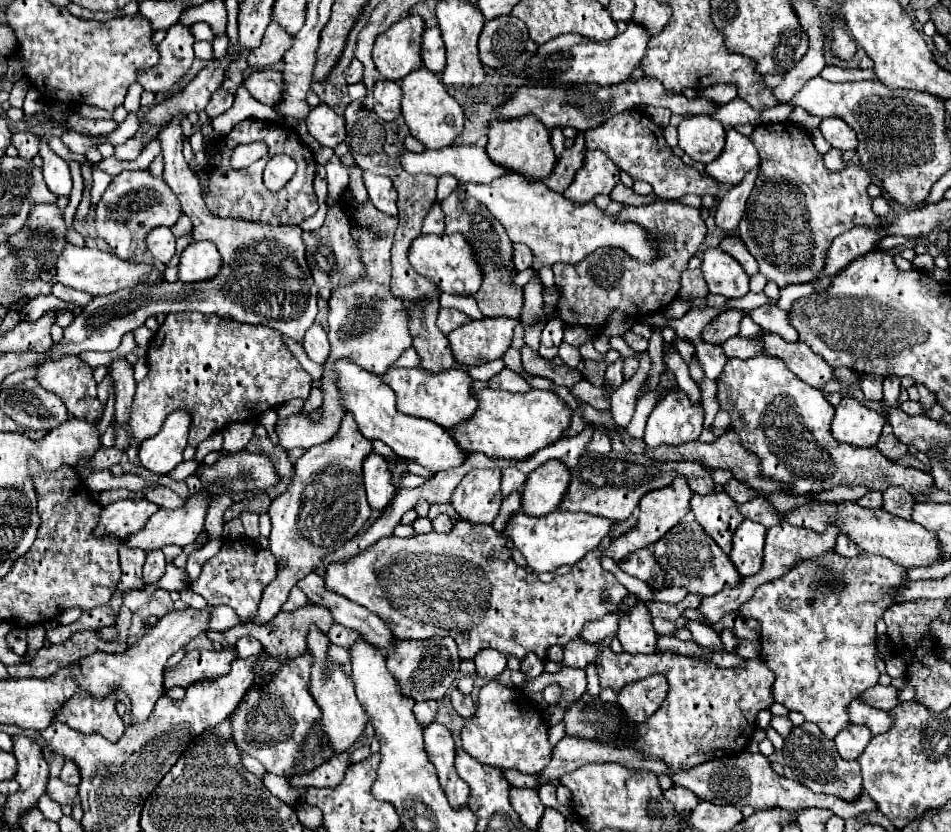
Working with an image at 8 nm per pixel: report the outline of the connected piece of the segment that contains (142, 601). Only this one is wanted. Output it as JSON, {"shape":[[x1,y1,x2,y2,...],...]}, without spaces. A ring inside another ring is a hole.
{"shape":[[144,586,144,590,130,590,130,594,124,596,124,604,132,612,138,612,138,610,142,610,150,602,150,598,154,596,154,590,156,590,154,586]]}

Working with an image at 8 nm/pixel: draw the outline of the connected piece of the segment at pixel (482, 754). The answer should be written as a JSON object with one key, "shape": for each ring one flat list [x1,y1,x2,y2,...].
{"shape":[[494,678,480,690,476,714,470,720,466,720,462,726,462,746,470,756,474,756,482,764,496,768,514,768,522,774,538,774,548,766,552,758,552,746,548,744,546,732,548,726,542,718,542,712,528,700,528,696,520,688,508,688,500,684,498,678]]}

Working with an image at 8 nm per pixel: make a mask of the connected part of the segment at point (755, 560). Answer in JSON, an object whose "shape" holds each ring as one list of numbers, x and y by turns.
{"shape":[[744,520,742,526,738,526,734,532,734,548,730,552,730,560,734,560,734,566,742,576,752,576,762,568,764,536,766,528,750,520]]}

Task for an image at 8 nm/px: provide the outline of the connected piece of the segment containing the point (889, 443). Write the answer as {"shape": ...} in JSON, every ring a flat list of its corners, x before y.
{"shape":[[888,424,884,426,884,430,882,430,882,438,878,438,876,448,882,450,882,454,886,454,886,458,890,458,892,462,896,462,898,458,902,458,902,456,908,454,908,446,902,444,902,442,898,442,898,440,894,438,892,428,890,428]]}

